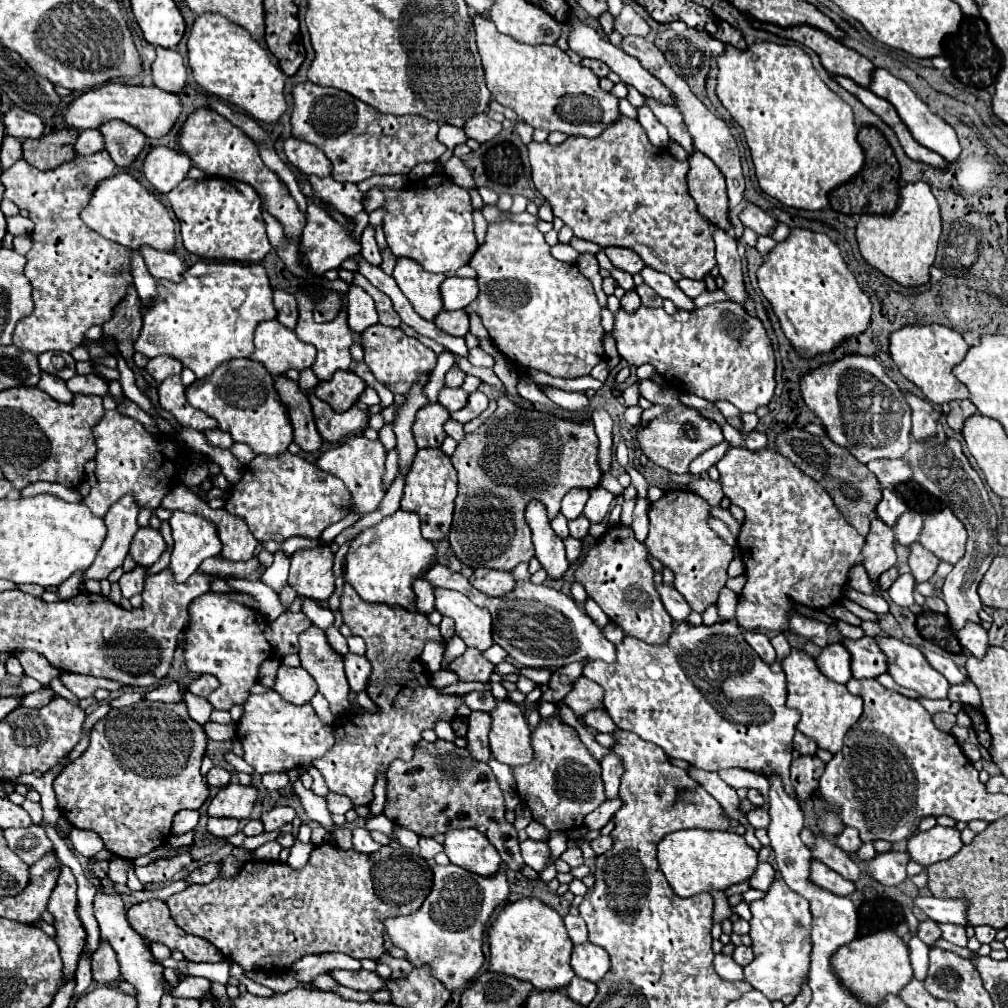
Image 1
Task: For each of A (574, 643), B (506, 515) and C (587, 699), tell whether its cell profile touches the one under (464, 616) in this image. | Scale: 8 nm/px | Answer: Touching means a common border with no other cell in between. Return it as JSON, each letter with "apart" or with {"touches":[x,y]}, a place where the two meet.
{"A":{"touches":[473,603]},"B":"apart","C":"apart"}

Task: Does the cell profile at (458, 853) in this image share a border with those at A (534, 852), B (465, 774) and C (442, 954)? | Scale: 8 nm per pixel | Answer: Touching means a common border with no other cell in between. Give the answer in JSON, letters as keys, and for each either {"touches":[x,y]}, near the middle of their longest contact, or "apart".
{"A":"apart","B":{"touches":[481,833]},"C":{"touches":[476,873]}}

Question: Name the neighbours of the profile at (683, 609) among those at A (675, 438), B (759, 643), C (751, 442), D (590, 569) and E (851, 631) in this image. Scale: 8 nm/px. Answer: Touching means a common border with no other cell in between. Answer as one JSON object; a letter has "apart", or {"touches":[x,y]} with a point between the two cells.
{"A":"apart","B":"apart","C":"apart","D":{"touches":[663,604]},"E":"apart"}

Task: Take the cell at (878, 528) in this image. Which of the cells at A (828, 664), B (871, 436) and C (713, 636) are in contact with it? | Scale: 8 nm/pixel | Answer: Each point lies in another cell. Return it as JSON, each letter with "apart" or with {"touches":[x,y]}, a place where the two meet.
{"A":"apart","B":"apart","C":"apart"}

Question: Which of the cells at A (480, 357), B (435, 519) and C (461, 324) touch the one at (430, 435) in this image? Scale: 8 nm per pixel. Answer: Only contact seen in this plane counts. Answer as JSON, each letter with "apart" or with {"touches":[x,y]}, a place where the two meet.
{"A":"apart","B":{"touches":[429,447]},"C":"apart"}

